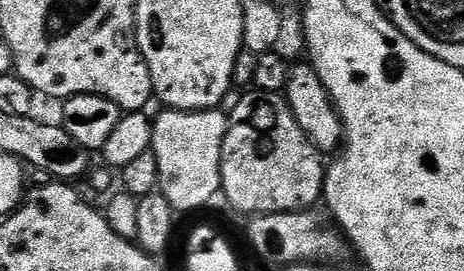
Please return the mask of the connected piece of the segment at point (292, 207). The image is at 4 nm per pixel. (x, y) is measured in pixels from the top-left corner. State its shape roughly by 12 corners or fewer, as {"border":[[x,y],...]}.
{"border":[[283,93],[230,110],[221,193],[239,213],[320,204],[325,161]]}

